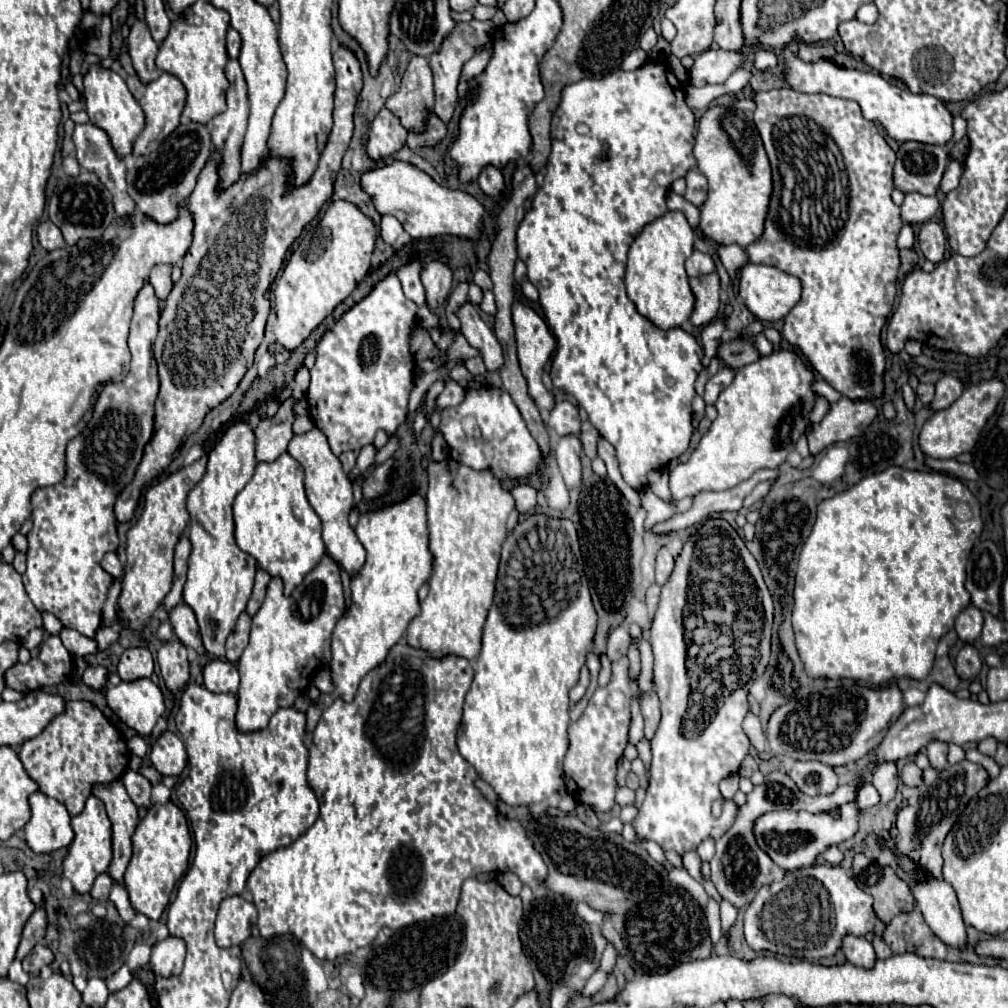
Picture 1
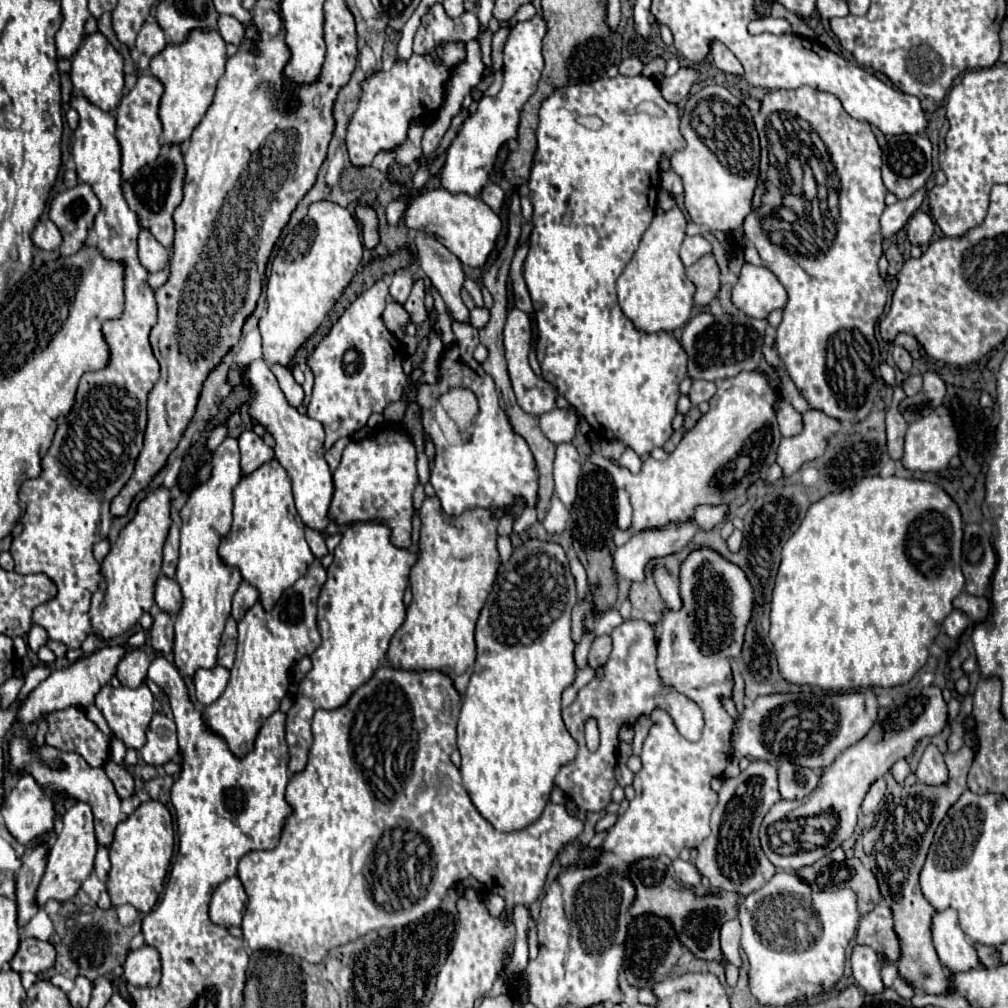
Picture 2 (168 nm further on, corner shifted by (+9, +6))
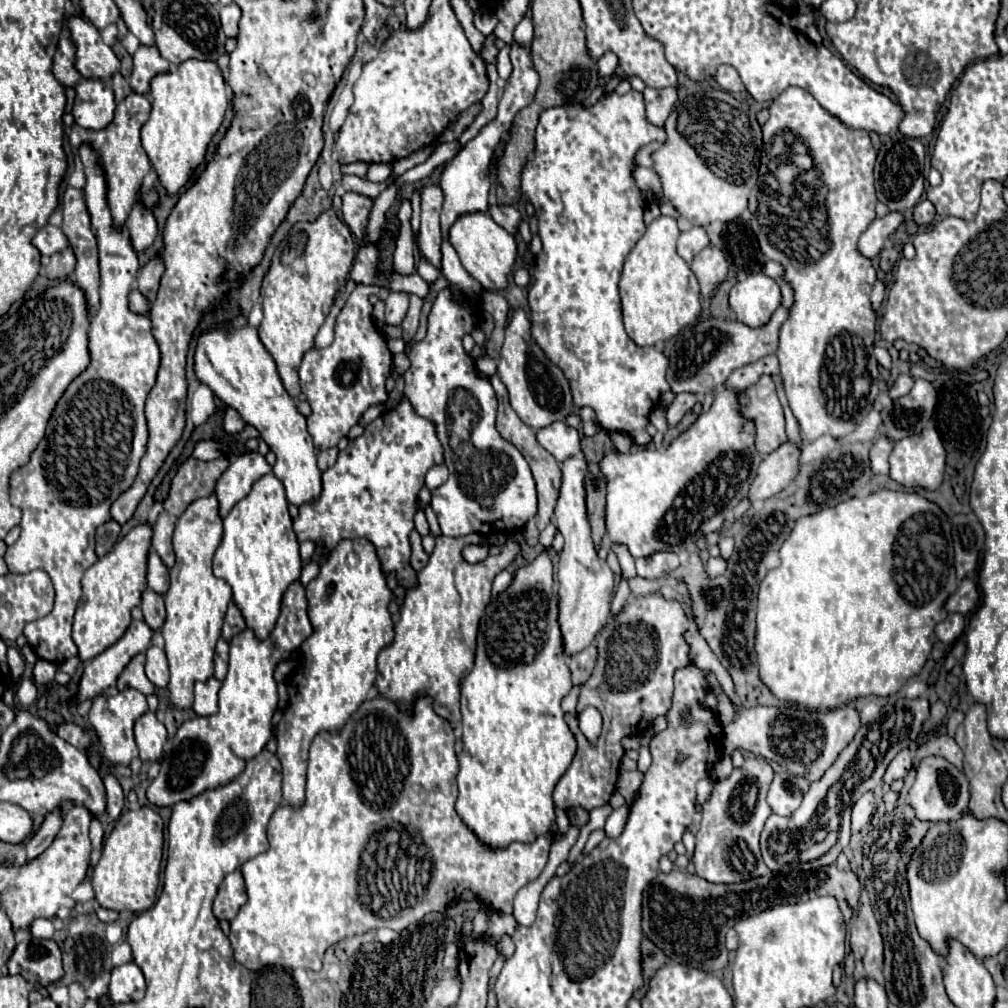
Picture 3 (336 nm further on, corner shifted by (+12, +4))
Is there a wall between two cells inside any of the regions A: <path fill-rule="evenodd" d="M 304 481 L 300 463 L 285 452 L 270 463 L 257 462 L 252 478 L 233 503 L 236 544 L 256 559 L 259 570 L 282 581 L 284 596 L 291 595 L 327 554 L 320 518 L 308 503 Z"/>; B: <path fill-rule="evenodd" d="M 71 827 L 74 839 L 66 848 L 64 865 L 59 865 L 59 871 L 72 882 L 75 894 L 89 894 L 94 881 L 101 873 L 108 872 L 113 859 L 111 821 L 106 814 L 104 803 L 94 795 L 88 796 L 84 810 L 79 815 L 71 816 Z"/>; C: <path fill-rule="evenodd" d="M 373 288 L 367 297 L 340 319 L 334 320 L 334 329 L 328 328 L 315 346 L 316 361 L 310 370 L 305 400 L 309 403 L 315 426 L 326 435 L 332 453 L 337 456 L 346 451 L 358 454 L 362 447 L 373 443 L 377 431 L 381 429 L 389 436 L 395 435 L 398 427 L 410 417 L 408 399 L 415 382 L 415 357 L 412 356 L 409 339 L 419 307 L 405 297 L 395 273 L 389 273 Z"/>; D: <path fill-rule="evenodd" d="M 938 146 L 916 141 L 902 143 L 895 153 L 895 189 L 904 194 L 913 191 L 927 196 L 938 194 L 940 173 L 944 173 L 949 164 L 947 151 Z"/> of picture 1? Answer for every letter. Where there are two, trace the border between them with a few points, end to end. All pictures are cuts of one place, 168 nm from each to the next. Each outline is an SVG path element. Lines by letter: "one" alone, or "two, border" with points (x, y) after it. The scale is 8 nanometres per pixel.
A: one
B: one
C: one
D: one

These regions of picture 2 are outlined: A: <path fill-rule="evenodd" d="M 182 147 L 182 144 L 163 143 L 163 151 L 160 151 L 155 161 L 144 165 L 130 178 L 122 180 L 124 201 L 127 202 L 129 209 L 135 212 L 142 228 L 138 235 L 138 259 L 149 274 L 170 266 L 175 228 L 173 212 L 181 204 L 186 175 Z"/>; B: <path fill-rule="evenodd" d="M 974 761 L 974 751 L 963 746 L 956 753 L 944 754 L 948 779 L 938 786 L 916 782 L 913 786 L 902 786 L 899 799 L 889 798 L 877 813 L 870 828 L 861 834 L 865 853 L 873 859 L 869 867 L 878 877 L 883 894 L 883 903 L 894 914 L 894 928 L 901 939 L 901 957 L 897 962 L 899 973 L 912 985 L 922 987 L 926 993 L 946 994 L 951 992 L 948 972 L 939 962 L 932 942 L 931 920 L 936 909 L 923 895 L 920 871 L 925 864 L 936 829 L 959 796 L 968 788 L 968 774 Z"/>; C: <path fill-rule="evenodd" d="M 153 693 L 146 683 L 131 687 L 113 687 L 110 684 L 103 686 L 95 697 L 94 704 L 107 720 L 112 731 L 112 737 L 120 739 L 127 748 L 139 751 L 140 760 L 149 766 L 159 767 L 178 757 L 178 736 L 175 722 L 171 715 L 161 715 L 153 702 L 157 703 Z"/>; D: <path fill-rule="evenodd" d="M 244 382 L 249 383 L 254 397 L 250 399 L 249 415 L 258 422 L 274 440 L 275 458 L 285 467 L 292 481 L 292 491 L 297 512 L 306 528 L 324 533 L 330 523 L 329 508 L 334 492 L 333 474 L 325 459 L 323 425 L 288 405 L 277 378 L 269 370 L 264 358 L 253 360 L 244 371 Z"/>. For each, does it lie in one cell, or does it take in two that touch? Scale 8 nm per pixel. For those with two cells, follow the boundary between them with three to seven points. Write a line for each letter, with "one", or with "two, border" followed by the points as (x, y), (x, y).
A: two, border (142, 229), (144, 228), (149, 231), (170, 249)
B: one
C: two, border (156, 710), (145, 729), (145, 742), (139, 751)
D: one

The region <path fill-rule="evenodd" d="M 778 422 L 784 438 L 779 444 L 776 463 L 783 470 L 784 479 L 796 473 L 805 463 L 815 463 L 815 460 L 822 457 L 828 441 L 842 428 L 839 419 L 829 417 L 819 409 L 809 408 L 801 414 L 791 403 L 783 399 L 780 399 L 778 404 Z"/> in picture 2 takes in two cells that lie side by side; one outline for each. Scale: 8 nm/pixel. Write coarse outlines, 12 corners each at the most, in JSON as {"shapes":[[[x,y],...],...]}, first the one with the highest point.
{"shapes":[[[783,399],[778,422],[784,438],[799,435],[801,412]],[[802,413],[799,435],[783,438],[776,463],[785,478],[824,455],[842,422]]]}

